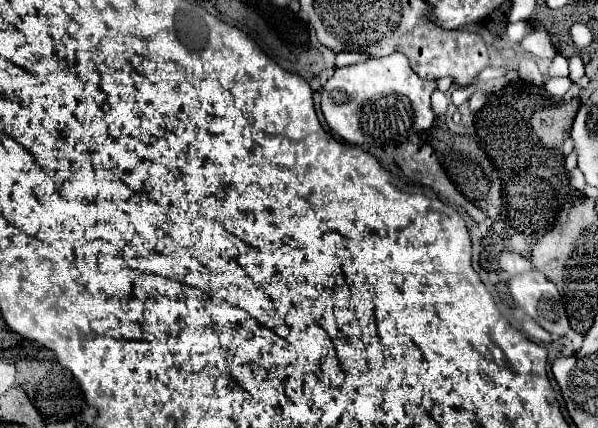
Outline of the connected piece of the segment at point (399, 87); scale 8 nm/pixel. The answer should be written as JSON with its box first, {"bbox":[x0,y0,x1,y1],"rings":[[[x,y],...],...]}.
{"bbox":[321,53,435,149],"rings":[[[391,53],[379,59],[367,59],[351,67],[335,69],[333,77],[321,91],[321,109],[327,125],[347,143],[373,149],[401,145],[413,133],[427,131],[433,125],[433,109],[429,97],[435,81],[421,79],[409,67],[407,57]]]}

